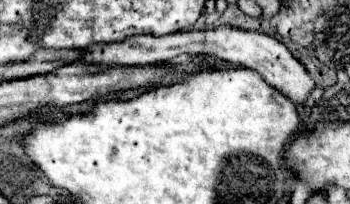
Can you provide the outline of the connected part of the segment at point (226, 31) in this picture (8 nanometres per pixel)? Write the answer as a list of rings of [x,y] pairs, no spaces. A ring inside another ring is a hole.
[[[216,26],[216,28],[192,30],[192,32],[172,32],[168,36],[130,36],[130,40],[122,40],[118,44],[90,44],[90,50],[86,50],[82,62],[98,64],[98,68],[114,66],[114,64],[144,66],[144,64],[166,62],[180,54],[190,54],[190,56],[208,54],[224,62],[252,68],[270,86],[280,90],[284,96],[288,96],[296,104],[304,104],[314,88],[314,80],[308,74],[308,70],[292,56],[292,52],[282,42],[278,42],[274,36],[252,32],[252,30],[240,30],[234,26]],[[134,58],[156,58],[156,60],[134,60]]]

